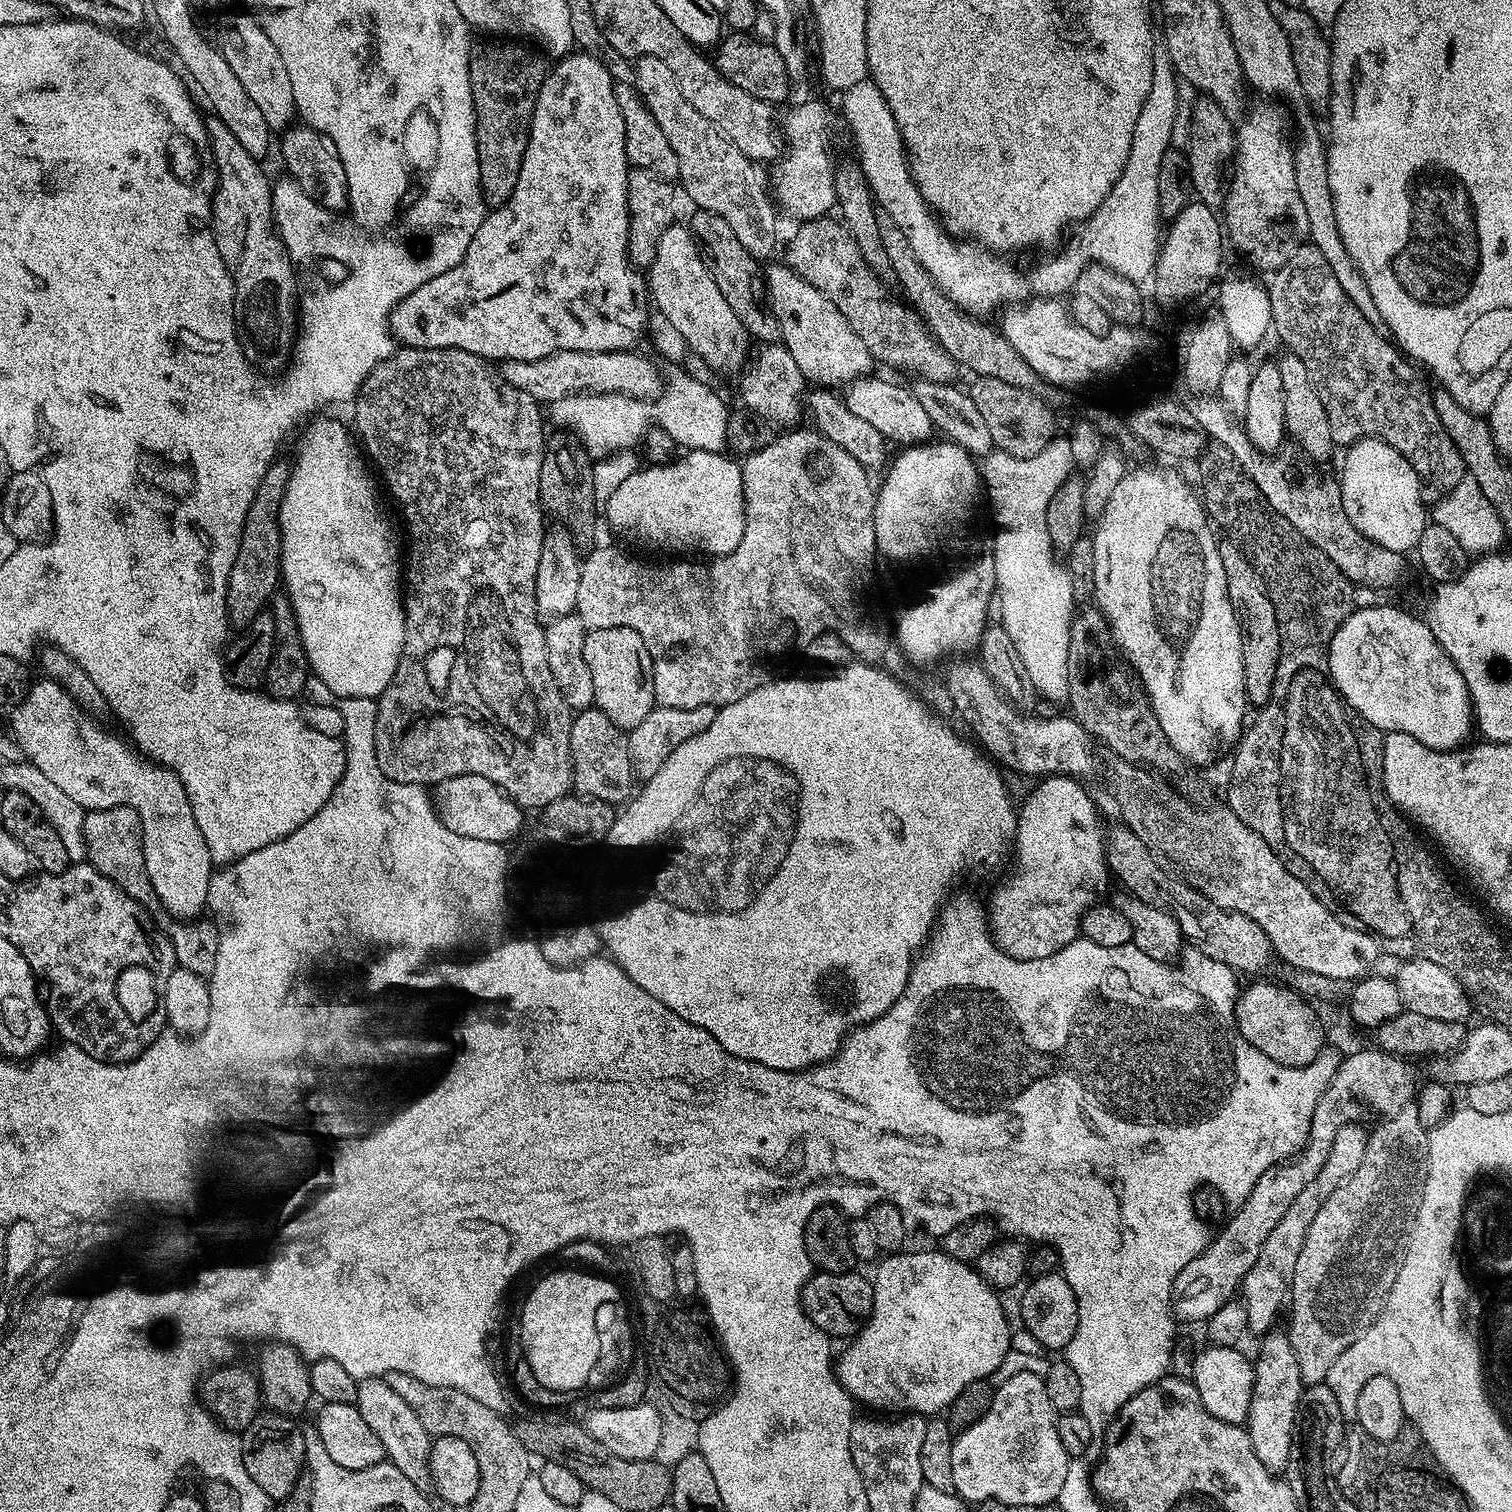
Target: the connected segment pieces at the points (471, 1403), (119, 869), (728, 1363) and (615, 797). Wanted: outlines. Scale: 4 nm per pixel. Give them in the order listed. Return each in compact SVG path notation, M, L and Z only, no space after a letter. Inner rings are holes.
M388 1372L382 1379L390 1386L390 1390L395 1390L406 1401L406 1406L410 1406L414 1414L418 1414L429 1436L462 1438L462 1442L469 1444L476 1456L484 1456L483 1464L488 1464L488 1456L504 1456L504 1484L512 1488L512 1498L516 1497L516 1488L522 1490L522 1482L526 1482L533 1471L532 1464L528 1461L528 1452L523 1442L516 1437L517 1433L510 1426L504 1428L504 1424L496 1420L498 1412L488 1412L487 1406L480 1408L482 1402L470 1398L470 1394L462 1394L462 1390L430 1386L426 1382L418 1382L418 1378L410 1374Z
M114 806L113 808L93 808L85 811L83 822L84 841L86 842L86 860L93 864L114 886L118 886L138 906L142 906L152 919L156 921L158 930L170 938L170 946L174 946L176 963L181 968L190 970L190 974L198 974L211 978L214 974L214 962L218 962L218 946L221 929L215 928L205 918L195 920L178 920L170 915L166 906L154 894L154 886L150 882L150 860L144 854L142 842L142 826L138 814L130 806Z
M667 1228L665 1232L655 1232L651 1236L636 1236L622 1246L622 1252L623 1258L592 1258L587 1264L596 1275L629 1274L625 1286L613 1283L616 1295L601 1301L593 1313L592 1325L599 1354L593 1363L593 1375L602 1374L601 1385L613 1389L619 1387L622 1376L628 1375L632 1367L646 1366L646 1393L639 1405L651 1408L659 1417L659 1439L653 1449L653 1461L675 1464L686 1455L702 1450L700 1431L704 1428L704 1421L700 1416L710 1418L708 1412L714 1414L712 1408L720 1408L724 1400L732 1400L739 1394L740 1368L736 1368L737 1359L733 1358L730 1345L725 1343L724 1324L718 1322L718 1317L708 1306L706 1290L700 1284L700 1268L696 1268L696 1248L692 1248L692 1236L688 1236L688 1232ZM672 1236L688 1244L696 1284L692 1284L692 1292L680 1292L680 1288L676 1288L676 1268L671 1268L671 1296L652 1296L640 1271L637 1248L645 1240L658 1240L666 1250L668 1261L672 1261ZM638 1298L646 1303L643 1314L634 1307Z
M595 706L575 713L573 724L567 729L572 755L572 787L577 793L620 806L632 799L638 777L630 762L625 729L620 729L612 720L615 719L609 713Z

